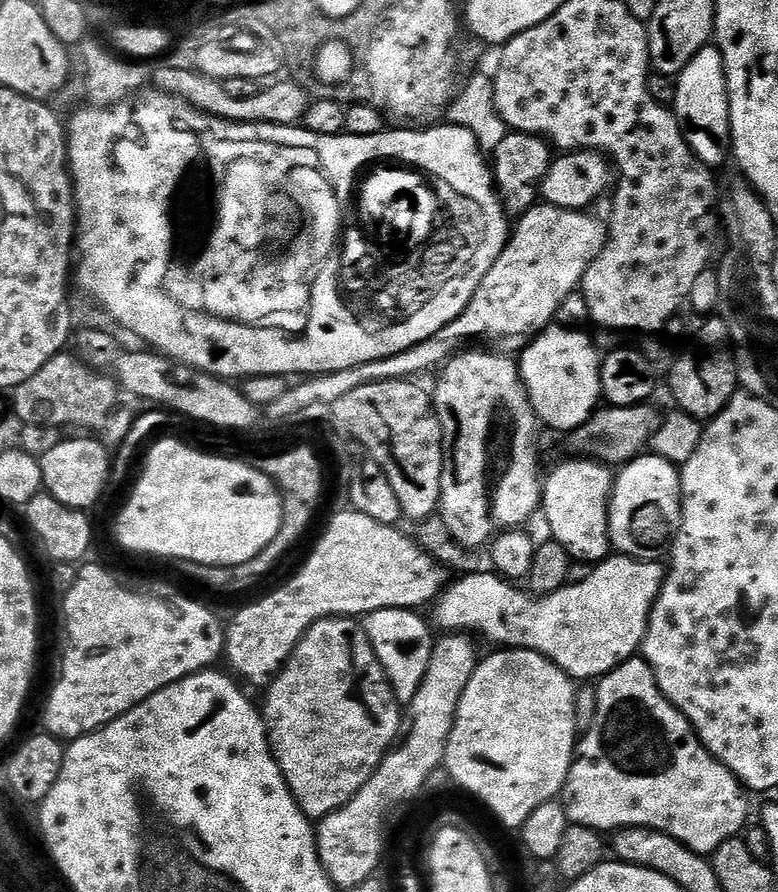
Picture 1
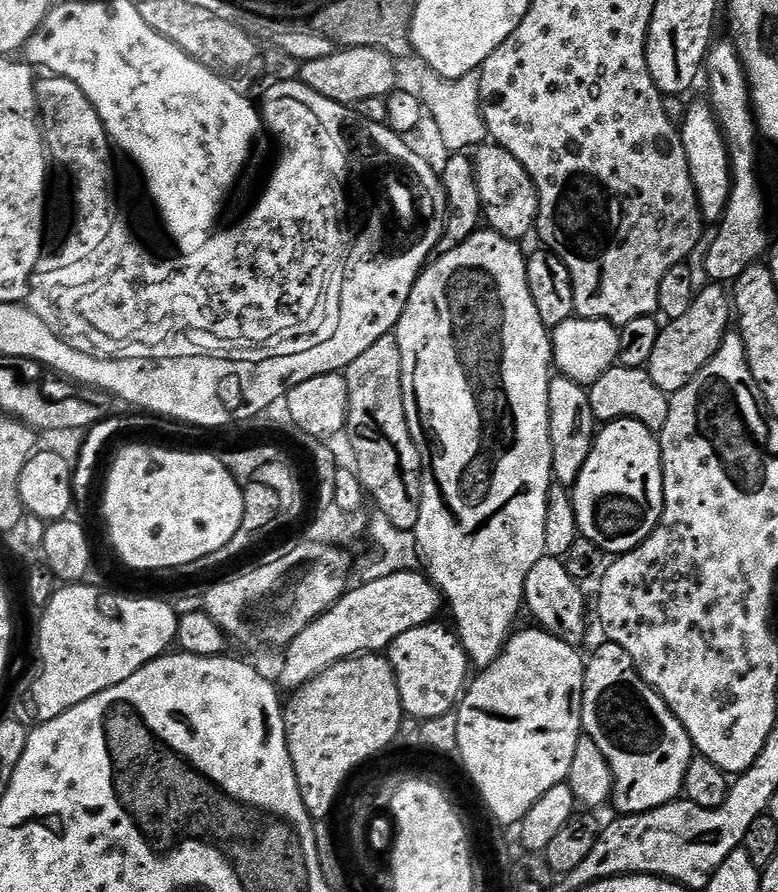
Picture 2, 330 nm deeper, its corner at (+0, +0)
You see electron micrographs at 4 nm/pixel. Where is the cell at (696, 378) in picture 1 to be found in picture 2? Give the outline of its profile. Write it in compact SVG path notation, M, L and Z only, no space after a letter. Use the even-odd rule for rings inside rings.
M708 282L697 291L694 302L690 302L690 310L682 314L682 318L667 321L658 334L658 343L654 346L654 354L650 354L650 362L646 371L658 386L658 390L669 394L682 390L686 382L710 362L724 341L724 335L730 330L730 321L734 316L734 304L724 293L725 285L720 282ZM729 320L729 324L728 324Z

